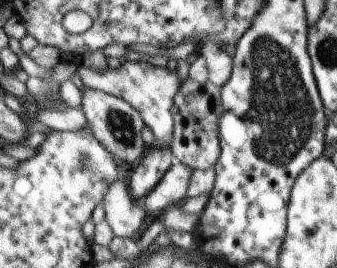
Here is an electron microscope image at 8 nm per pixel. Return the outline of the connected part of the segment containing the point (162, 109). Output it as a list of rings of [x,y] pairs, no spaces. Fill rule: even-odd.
[[[124,61],[117,69],[94,70],[87,62],[80,62],[78,73],[82,84],[127,100],[143,116],[154,134],[152,147],[170,147],[175,135],[176,115],[172,114],[175,98],[183,85],[179,72],[166,67],[153,66],[145,61]]]

